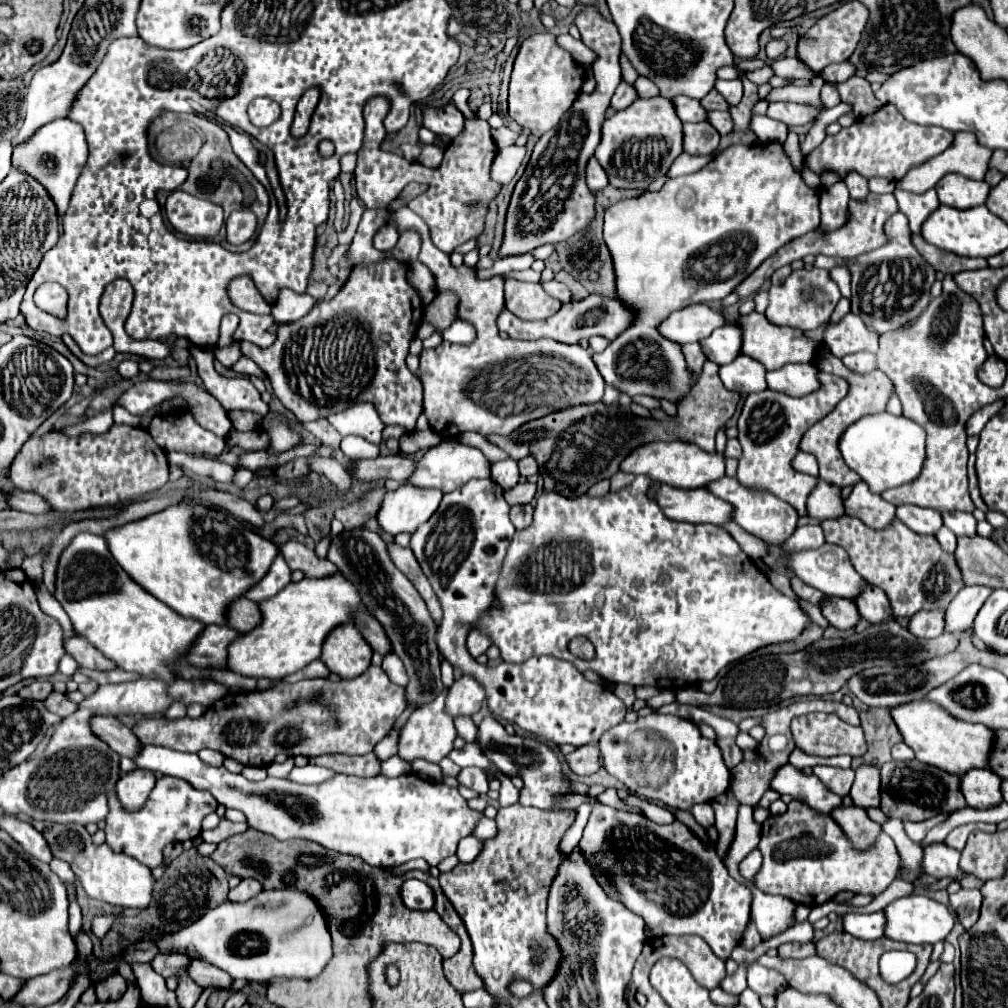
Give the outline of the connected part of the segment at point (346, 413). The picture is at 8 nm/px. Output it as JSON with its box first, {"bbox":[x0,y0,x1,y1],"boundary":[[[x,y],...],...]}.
{"bbox":[328,402,384,444],"boundary":[[[360,402],[342,410],[340,414],[332,414],[328,422],[342,434],[342,436],[362,436],[368,442],[380,444],[380,434],[384,424],[380,422],[376,408],[370,402]]]}

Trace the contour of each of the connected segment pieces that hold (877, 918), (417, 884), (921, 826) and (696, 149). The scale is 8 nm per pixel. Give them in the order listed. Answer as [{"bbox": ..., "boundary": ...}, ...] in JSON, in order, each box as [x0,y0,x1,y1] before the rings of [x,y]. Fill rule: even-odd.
[{"bbox":[844,912,884,940],"boundary":[[[884,912],[874,914],[846,914],[844,930],[862,940],[878,940],[884,936]]]},{"bbox":[400,880,436,910],"boundary":[[[420,880],[404,882],[404,886],[400,888],[400,896],[402,896],[402,902],[412,910],[432,910],[436,902],[432,888]]]},{"bbox":[904,814,950,842],"boundary":[[[938,814],[936,818],[930,818],[930,820],[924,820],[924,822],[904,822],[906,834],[908,834],[914,842],[920,842],[930,828],[934,828],[934,826],[940,824],[940,822],[944,822],[948,816],[950,816],[950,814]]]},{"bbox":[684,122,720,154],"boundary":[[[708,122],[700,124],[684,124],[684,152],[698,154],[714,154],[720,142],[720,134]]]}]

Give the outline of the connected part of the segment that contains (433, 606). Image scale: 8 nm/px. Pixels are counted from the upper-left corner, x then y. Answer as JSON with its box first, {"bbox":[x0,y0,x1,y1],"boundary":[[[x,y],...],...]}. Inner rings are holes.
{"bbox":[386,540,442,622],"boundary":[[[390,540],[390,542],[386,544],[386,550],[388,550],[394,566],[400,568],[400,570],[408,576],[408,580],[416,586],[416,590],[420,592],[420,596],[426,600],[426,606],[428,606],[432,618],[434,618],[436,622],[440,622],[440,616],[442,616],[440,602],[438,602],[438,598],[436,598],[436,594],[434,594],[428,578],[424,576],[418,560],[416,560],[416,556],[414,556],[414,552],[412,552],[410,548],[404,548],[404,546],[396,544],[394,540]]]}

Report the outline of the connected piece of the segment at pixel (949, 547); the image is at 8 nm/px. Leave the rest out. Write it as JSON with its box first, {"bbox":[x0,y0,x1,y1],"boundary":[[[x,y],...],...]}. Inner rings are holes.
{"bbox":[936,526,956,552],"boundary":[[[946,526],[936,534],[936,538],[938,538],[944,552],[954,552],[956,550],[956,536]]]}

